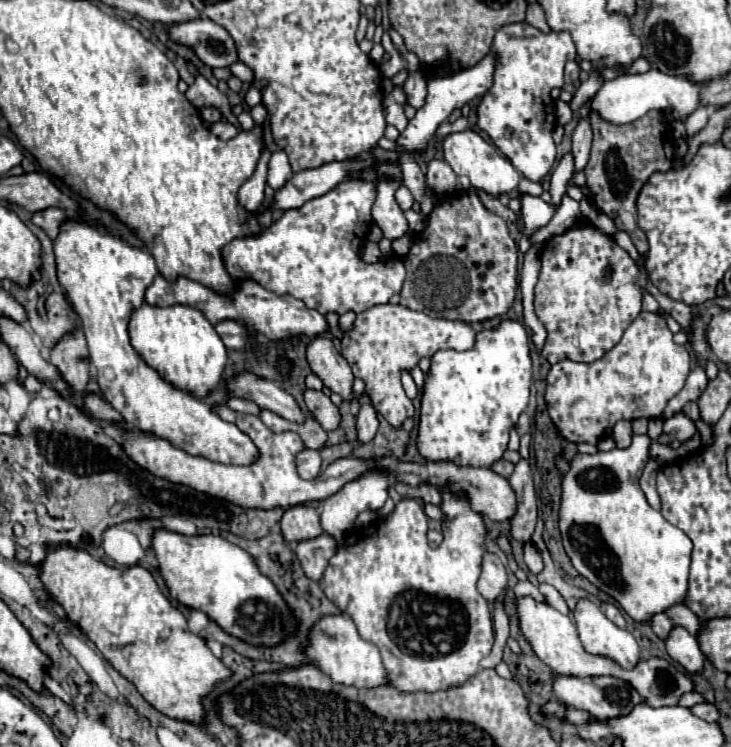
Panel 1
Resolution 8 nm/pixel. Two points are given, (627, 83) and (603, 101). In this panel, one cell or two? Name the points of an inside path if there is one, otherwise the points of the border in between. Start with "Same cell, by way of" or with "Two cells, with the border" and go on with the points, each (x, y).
Same cell, by way of (603, 98)

